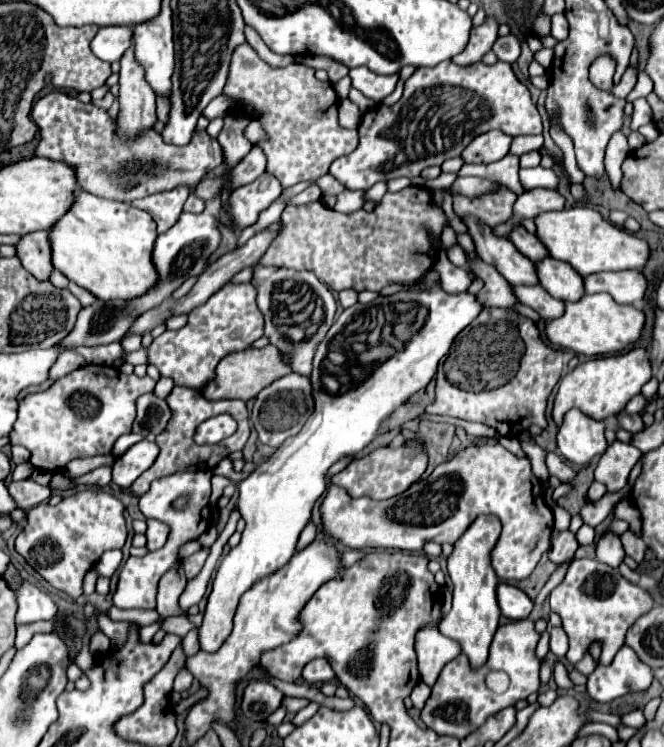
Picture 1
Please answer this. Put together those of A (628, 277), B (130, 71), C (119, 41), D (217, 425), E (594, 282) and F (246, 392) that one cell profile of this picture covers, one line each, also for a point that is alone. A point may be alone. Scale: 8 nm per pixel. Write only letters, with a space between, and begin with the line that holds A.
A E
B
C
D
F

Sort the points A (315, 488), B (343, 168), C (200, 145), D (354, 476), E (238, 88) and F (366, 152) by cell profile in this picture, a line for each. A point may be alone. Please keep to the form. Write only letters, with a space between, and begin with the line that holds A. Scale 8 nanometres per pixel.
A
B F
C
D
E

